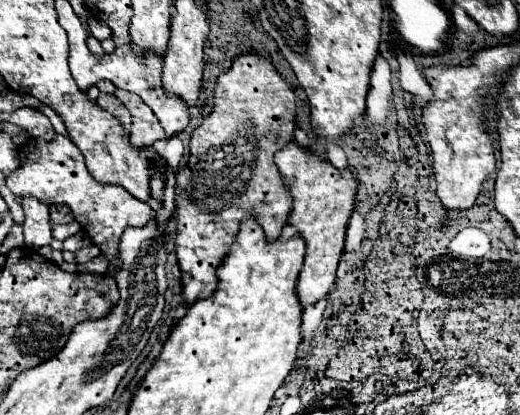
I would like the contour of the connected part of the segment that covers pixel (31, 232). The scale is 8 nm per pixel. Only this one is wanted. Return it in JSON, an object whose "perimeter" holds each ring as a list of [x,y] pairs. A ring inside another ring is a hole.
{"perimeter":[[[26,197],[22,201],[22,209],[24,209],[24,223],[22,223],[24,245],[28,245],[32,249],[48,245],[52,241],[52,235],[50,235],[52,223],[48,217],[48,213],[50,213],[48,205],[40,205],[40,201]]]}

